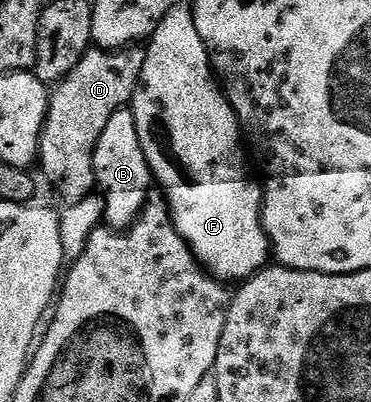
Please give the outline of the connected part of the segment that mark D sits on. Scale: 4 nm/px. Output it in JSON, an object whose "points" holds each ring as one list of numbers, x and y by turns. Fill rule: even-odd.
{"points":[[97,46,80,58,80,62,50,92,50,109,46,112,46,121,42,127,42,141,38,147,40,169,46,180,66,199,75,204,88,198,96,188,94,179,94,151,100,134,104,134,104,126,108,126,108,118,116,114,116,110,127,107,134,99,134,91,138,89,140,74,144,70,145,47,131,46,121,50,103,50]]}

